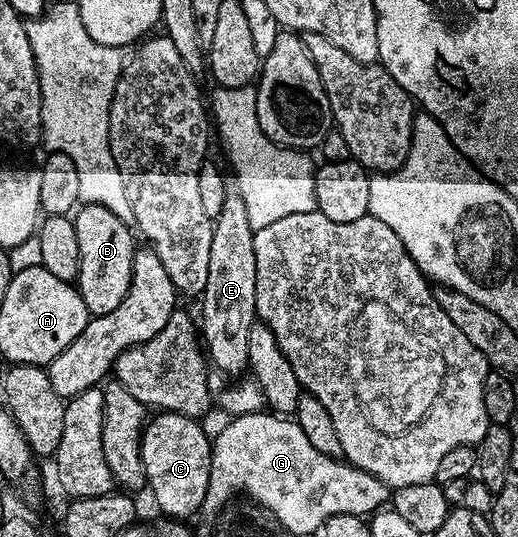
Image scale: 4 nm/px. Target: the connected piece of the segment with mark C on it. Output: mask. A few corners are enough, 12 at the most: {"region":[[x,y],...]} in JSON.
{"region":[[157,413],[141,433],[148,490],[173,521],[201,511],[213,445]]}

